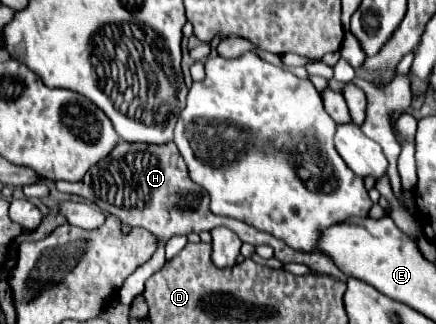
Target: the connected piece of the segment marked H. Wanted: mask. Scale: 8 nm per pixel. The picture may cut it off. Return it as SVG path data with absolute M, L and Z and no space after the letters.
M121 141L117 147L97 165L93 165L87 175L77 181L57 181L57 189L61 193L71 193L71 195L81 195L89 201L93 201L101 211L119 217L121 221L133 225L133 227L143 227L151 231L157 237L157 251L155 255L143 263L125 283L123 289L119 291L119 303L131 305L135 295L143 293L145 279L149 279L153 273L157 273L163 263L165 263L165 243L173 235L189 235L189 233L201 233L201 231L211 231L219 225L225 225L233 229L233 233L243 241L251 245L271 245L275 249L275 259L281 263L303 263L307 265L313 273L323 273L341 281L347 281L347 275L335 265L335 261L327 253L311 253L311 255L301 255L293 251L291 247L285 247L279 239L273 239L271 235L261 235L259 231L253 231L253 227L245 227L245 223L237 223L237 219L217 219L209 211L209 195L197 187L189 175L185 161L181 159L181 153L175 143L165 143L165 145L147 145L147 143L127 143Z

